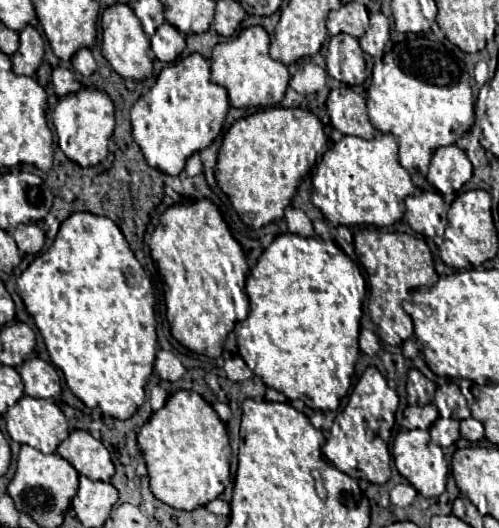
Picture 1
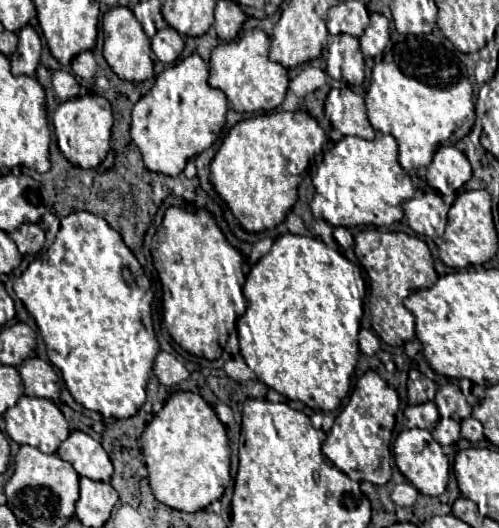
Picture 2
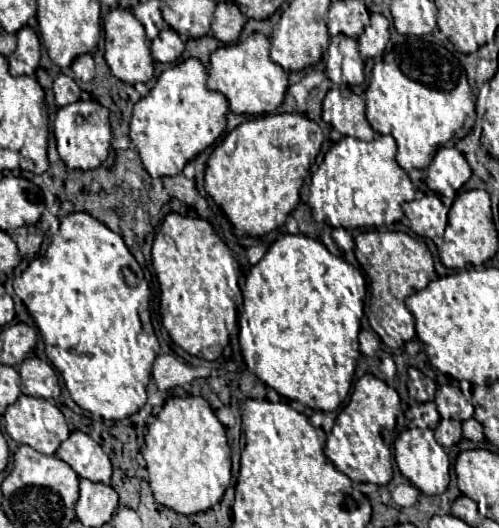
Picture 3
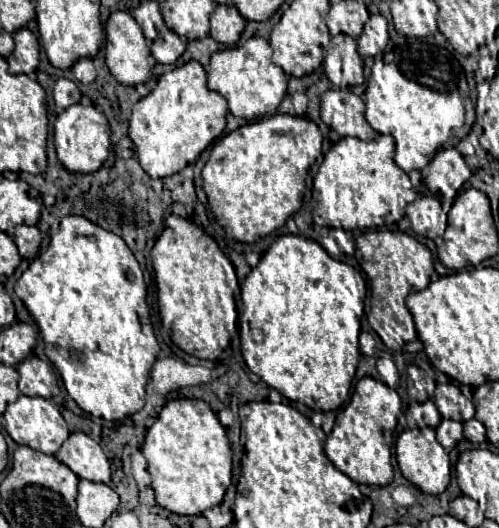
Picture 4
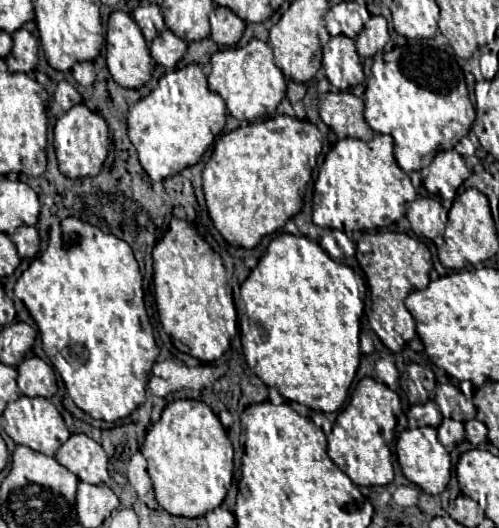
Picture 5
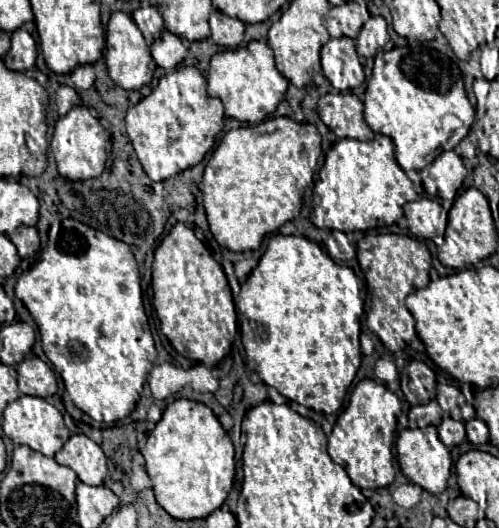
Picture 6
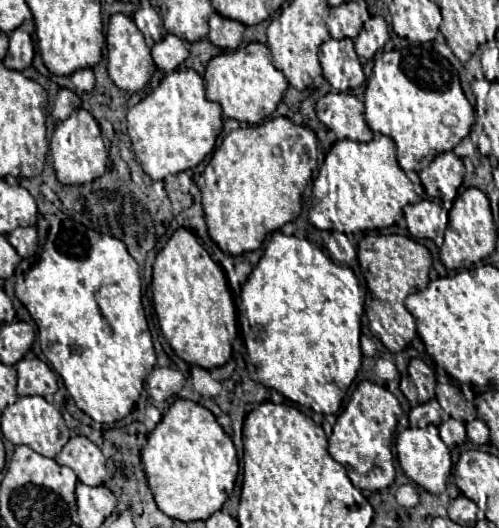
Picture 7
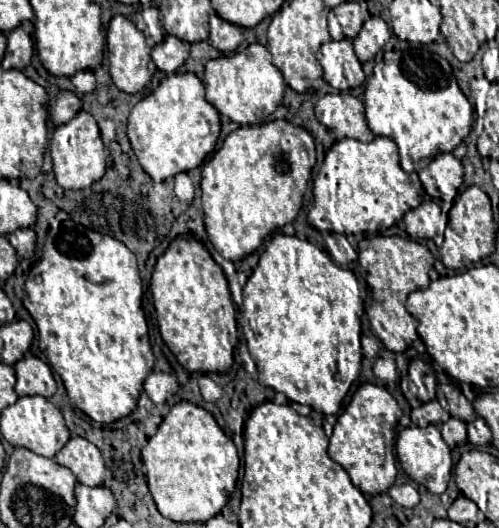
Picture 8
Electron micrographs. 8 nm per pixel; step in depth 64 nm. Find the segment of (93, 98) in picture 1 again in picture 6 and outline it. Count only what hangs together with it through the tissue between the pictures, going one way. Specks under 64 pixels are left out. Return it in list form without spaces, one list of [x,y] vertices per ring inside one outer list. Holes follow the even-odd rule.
[[[86,106],[72,108],[56,122],[52,136],[52,152],[58,164],[58,172],[68,180],[88,180],[104,172],[106,162],[106,130]]]

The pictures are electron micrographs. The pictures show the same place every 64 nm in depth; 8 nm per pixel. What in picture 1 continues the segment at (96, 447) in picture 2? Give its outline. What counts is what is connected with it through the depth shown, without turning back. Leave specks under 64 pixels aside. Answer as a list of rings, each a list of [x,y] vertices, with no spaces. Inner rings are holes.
[[[72,430],[66,440],[60,442],[58,454],[68,460],[82,476],[90,480],[110,482],[114,474],[114,464],[110,460],[110,452],[104,444],[92,438],[84,430]]]

